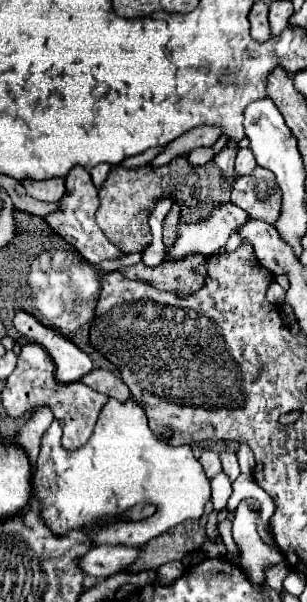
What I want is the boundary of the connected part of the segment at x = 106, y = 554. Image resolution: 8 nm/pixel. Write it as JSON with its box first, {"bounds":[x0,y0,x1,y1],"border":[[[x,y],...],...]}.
{"bounds":[76,546,138,578],"border":[[[94,546],[82,558],[78,558],[76,564],[84,576],[108,578],[126,568],[128,562],[134,562],[136,554],[138,548],[130,550],[126,546]]]}

